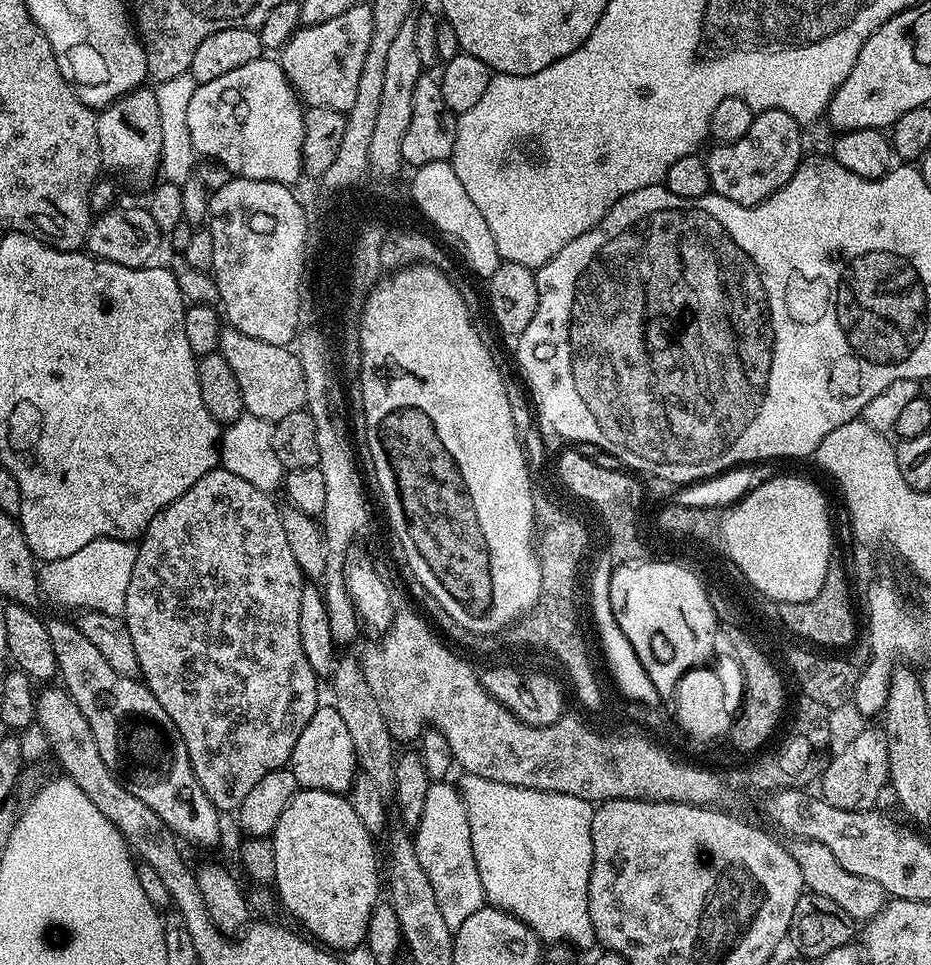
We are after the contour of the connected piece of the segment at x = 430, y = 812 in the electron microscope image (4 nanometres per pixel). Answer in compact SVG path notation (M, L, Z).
M448 782L429 783L426 790L426 807L422 809L422 822L414 829L414 843L418 862L434 886L434 898L442 909L446 926L455 930L474 914L474 910L485 907L482 878L478 878L478 866L474 862L474 850L470 842L470 822L466 818L466 806L459 791Z

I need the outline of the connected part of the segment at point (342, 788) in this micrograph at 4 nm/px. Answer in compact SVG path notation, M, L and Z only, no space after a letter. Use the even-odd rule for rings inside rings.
M334 706L317 707L316 712L306 722L302 734L298 734L298 742L294 742L294 750L290 767L297 785L301 789L313 788L323 792L351 793L352 783L358 775L354 741L342 722L342 714Z

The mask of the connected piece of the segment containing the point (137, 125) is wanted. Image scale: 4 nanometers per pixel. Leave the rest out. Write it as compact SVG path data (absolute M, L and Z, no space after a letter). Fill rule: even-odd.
M141 86L125 96L119 96L113 104L99 109L96 125L101 165L116 172L129 172L136 184L151 185L152 175L155 177L160 167L162 154L162 126L155 91Z

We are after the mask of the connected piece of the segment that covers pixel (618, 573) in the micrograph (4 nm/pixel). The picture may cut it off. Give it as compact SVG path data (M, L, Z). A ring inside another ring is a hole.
M652 560L616 566L609 586L610 605L613 607L614 618L620 631L626 634L626 638L630 638L630 646L634 646L634 654L638 654L644 672L650 674L650 682L654 682L661 698L671 697L683 675L692 668L707 665L712 651L716 648L718 621L711 608L704 584L689 572L681 571L680 567L673 567L669 561ZM663 644L668 647L668 657L656 653L656 648L662 647Z

